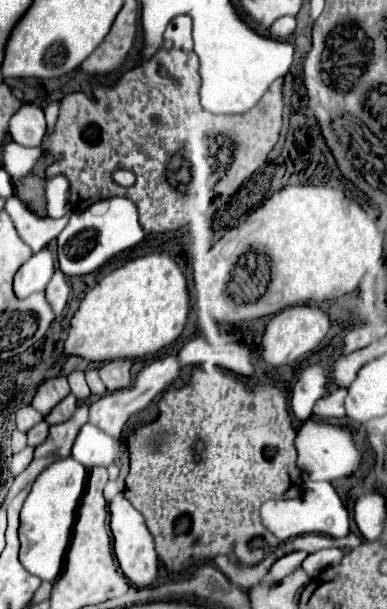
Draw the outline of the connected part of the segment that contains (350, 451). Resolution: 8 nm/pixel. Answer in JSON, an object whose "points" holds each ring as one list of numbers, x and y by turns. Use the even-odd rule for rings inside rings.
{"points":[[306,420,296,434,296,450,298,450,298,470,304,480,336,480,350,476,360,464,360,452,352,440,352,434,340,426,332,426,320,420],[332,448,332,454,330,454]]}

